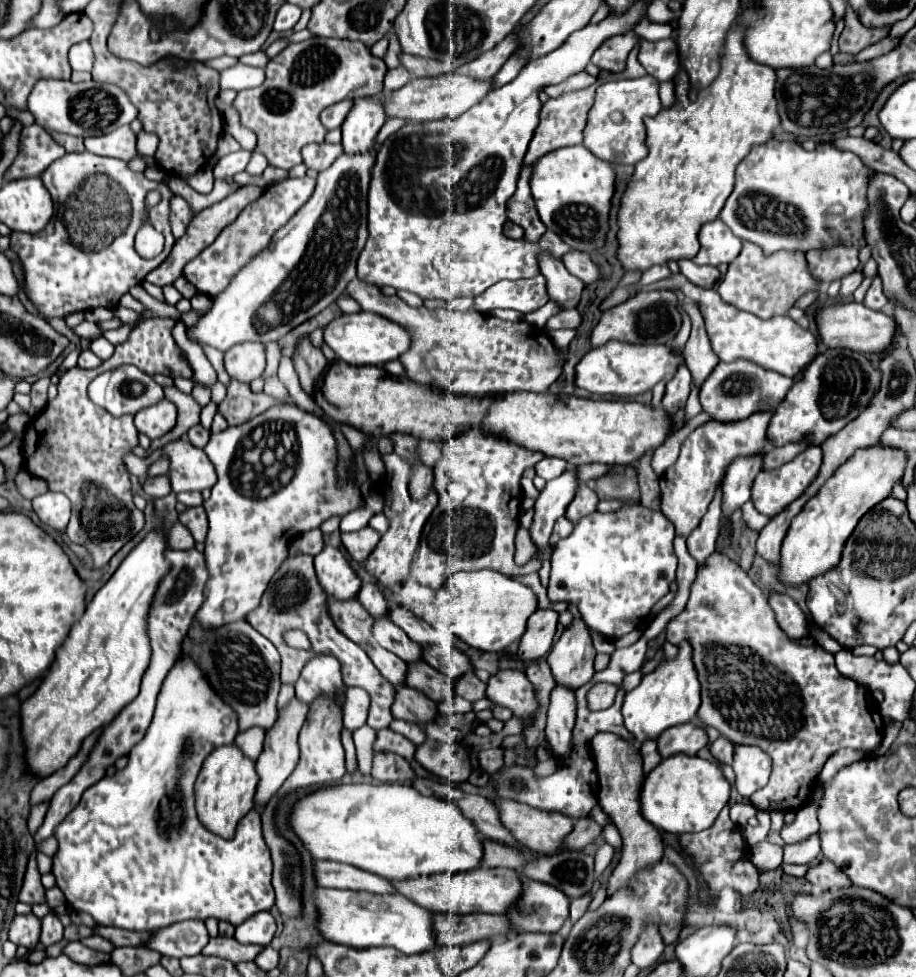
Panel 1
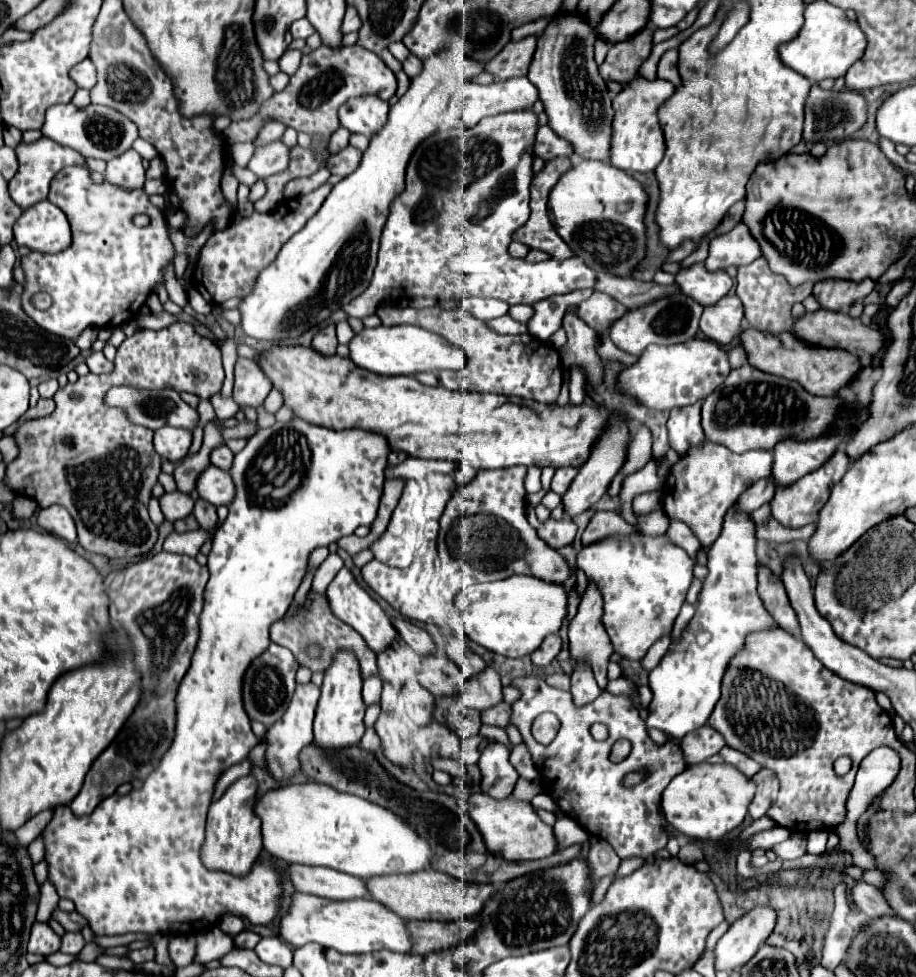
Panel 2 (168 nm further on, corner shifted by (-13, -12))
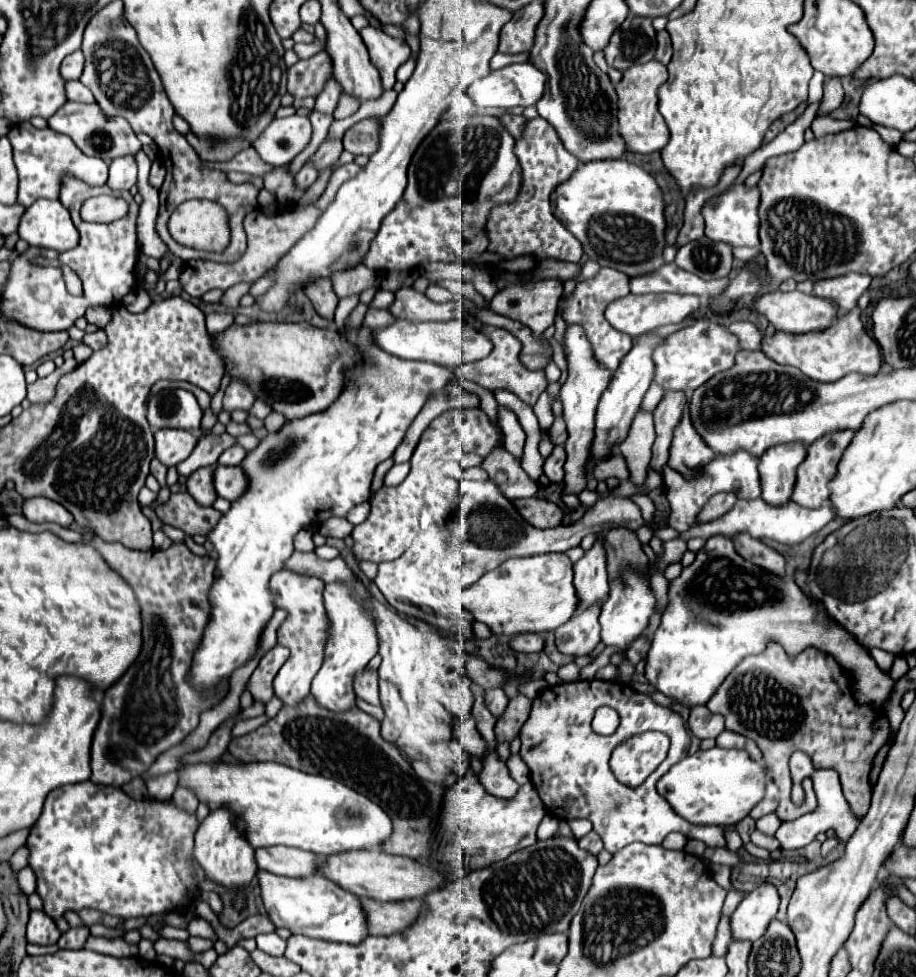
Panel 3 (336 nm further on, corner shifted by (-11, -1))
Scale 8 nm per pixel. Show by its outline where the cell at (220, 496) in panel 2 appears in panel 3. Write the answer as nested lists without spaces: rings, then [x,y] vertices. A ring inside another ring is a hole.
[[[215,465],[213,469],[213,485],[219,497],[233,501],[245,493],[247,479],[241,467],[225,467],[225,465]]]

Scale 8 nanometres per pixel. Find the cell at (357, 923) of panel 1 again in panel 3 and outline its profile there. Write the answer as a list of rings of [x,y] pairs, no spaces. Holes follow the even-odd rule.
[[[259,871],[257,877],[261,883],[263,905],[267,907],[269,919],[275,927],[285,927],[297,935],[349,945],[357,945],[369,935],[369,923],[361,899],[357,895],[351,895],[351,891],[345,891],[331,879],[323,875],[313,875],[309,879],[291,879],[265,871]]]

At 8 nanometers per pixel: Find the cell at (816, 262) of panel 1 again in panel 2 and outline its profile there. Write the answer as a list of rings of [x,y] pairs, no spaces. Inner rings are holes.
[[[869,278],[859,284],[851,280],[823,280],[813,286],[813,296],[827,310],[841,310],[843,306],[851,306],[857,300],[863,300],[867,294],[871,294],[873,288],[875,282]]]

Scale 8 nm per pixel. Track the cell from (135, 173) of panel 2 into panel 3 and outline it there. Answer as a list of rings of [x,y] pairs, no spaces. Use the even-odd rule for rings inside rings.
[[[133,155],[113,159],[109,165],[107,185],[111,189],[131,189],[137,183],[137,163]]]

